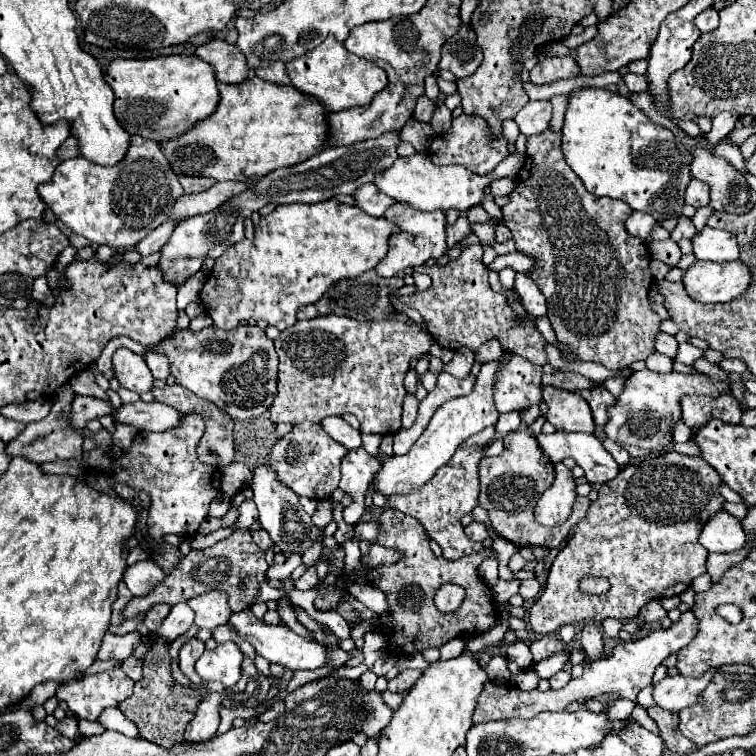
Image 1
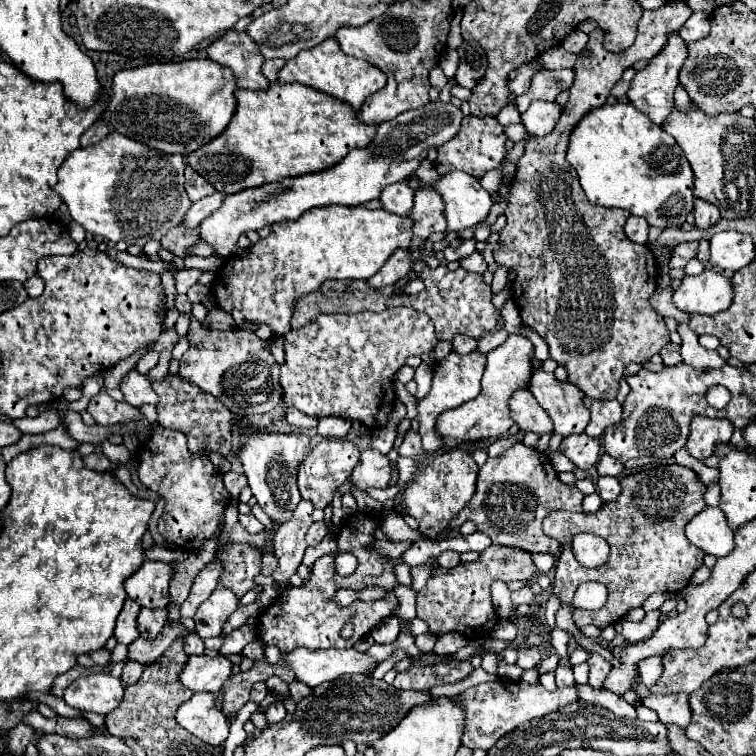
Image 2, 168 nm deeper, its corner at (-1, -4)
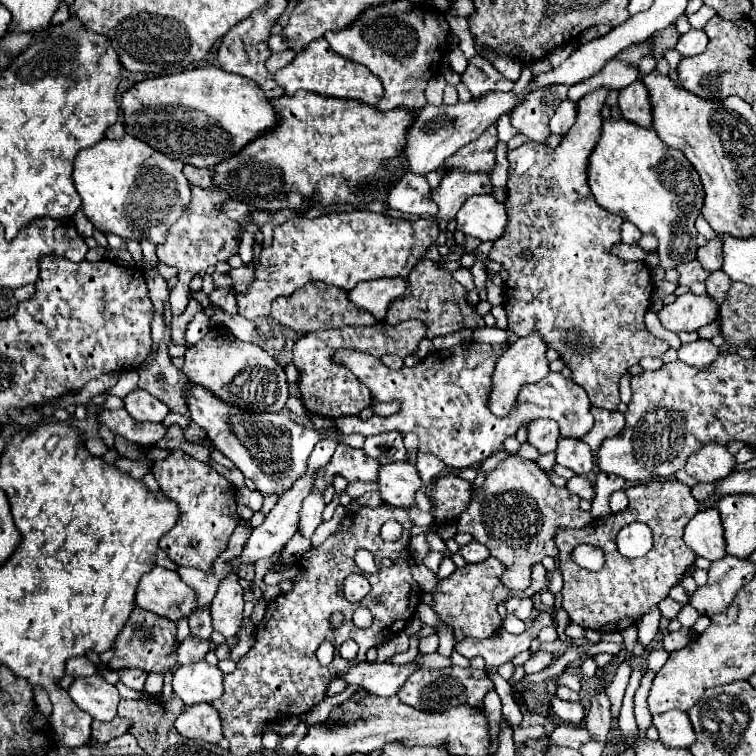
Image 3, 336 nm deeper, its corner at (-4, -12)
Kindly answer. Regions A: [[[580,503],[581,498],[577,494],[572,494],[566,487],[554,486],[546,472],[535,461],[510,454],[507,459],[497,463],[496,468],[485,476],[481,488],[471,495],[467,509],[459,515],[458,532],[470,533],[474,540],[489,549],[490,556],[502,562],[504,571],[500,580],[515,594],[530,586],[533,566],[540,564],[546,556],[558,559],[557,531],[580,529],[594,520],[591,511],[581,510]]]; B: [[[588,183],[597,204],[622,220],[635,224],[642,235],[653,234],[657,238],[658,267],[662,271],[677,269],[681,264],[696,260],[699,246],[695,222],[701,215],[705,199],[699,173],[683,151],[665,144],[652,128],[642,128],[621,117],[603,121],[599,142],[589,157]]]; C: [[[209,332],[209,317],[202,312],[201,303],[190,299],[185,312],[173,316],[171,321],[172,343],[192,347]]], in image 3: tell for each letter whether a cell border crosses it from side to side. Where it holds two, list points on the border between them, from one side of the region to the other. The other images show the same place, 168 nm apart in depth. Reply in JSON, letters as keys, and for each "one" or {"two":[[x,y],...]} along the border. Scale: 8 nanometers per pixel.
{"A":"one","B":"one","C":{"two":[[201,311],[197,311],[192,316],[185,328],[187,344]]}}

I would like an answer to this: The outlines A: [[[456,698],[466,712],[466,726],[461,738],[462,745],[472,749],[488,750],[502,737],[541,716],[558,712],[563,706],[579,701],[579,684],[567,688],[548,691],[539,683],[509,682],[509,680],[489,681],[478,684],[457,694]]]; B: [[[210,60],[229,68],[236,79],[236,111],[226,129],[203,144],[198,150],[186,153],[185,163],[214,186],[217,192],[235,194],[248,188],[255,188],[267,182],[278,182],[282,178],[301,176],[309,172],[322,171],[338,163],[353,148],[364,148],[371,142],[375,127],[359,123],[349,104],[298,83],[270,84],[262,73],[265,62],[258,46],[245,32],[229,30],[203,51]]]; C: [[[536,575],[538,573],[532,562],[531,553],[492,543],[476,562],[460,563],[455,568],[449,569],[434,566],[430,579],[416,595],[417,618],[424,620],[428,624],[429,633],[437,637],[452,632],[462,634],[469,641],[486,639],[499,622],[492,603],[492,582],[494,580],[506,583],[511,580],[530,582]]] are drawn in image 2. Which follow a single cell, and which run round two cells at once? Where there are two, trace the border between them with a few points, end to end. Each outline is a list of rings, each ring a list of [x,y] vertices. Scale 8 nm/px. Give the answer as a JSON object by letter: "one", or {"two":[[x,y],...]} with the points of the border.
{"A":"one","B":{"two":[[271,85],[265,89],[258,90],[237,89]]},"C":"one"}

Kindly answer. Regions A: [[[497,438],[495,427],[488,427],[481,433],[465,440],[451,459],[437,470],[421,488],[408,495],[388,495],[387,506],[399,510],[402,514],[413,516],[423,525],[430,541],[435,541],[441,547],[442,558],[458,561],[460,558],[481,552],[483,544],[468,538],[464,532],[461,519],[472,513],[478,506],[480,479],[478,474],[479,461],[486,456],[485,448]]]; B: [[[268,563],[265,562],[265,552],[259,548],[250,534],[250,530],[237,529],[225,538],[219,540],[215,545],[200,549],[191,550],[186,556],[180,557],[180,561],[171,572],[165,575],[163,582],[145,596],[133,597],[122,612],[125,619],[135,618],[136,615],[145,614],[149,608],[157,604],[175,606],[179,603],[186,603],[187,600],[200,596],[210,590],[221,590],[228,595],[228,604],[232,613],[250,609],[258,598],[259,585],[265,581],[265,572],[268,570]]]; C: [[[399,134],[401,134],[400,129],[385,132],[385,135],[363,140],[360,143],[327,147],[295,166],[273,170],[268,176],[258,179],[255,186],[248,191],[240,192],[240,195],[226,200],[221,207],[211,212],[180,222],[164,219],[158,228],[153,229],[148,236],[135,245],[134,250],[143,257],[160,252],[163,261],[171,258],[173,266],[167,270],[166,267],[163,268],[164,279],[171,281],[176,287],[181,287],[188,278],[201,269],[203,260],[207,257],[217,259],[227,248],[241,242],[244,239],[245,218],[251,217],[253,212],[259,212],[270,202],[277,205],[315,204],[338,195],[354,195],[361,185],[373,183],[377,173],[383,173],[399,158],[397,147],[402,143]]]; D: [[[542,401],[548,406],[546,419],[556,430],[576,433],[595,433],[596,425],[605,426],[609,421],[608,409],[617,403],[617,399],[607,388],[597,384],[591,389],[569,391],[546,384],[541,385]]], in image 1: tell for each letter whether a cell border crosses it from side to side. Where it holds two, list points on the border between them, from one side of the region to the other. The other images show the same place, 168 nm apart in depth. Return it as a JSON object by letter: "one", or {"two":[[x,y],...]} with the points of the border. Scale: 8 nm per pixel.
{"A":"one","B":"one","C":{"two":[[177,222],[169,239],[160,251]]},"D":{"two":[[580,391],[580,395],[590,408],[595,425]]}}

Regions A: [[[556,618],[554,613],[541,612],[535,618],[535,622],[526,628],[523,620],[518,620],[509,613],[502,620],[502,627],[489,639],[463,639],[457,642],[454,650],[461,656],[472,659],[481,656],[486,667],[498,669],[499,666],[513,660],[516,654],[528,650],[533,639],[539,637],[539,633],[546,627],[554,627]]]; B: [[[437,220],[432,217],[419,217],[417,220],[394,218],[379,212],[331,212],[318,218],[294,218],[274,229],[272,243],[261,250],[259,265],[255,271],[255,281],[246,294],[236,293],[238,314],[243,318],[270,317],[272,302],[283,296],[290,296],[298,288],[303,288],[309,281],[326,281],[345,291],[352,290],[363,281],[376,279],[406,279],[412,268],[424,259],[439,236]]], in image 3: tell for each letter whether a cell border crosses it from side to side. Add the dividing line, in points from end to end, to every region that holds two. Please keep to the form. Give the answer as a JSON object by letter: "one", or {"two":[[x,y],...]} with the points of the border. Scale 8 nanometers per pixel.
{"A":{"two":[[501,627],[513,634],[519,634],[526,628]]},"B":"one"}

